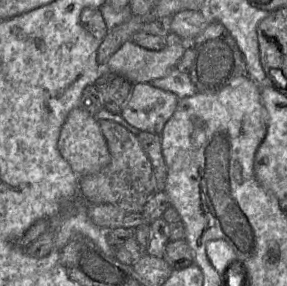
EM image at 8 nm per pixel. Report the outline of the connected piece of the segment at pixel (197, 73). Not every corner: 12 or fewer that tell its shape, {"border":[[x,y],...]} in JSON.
{"border":[[212,21],[193,39],[189,78],[215,93],[247,76],[227,29]]}

